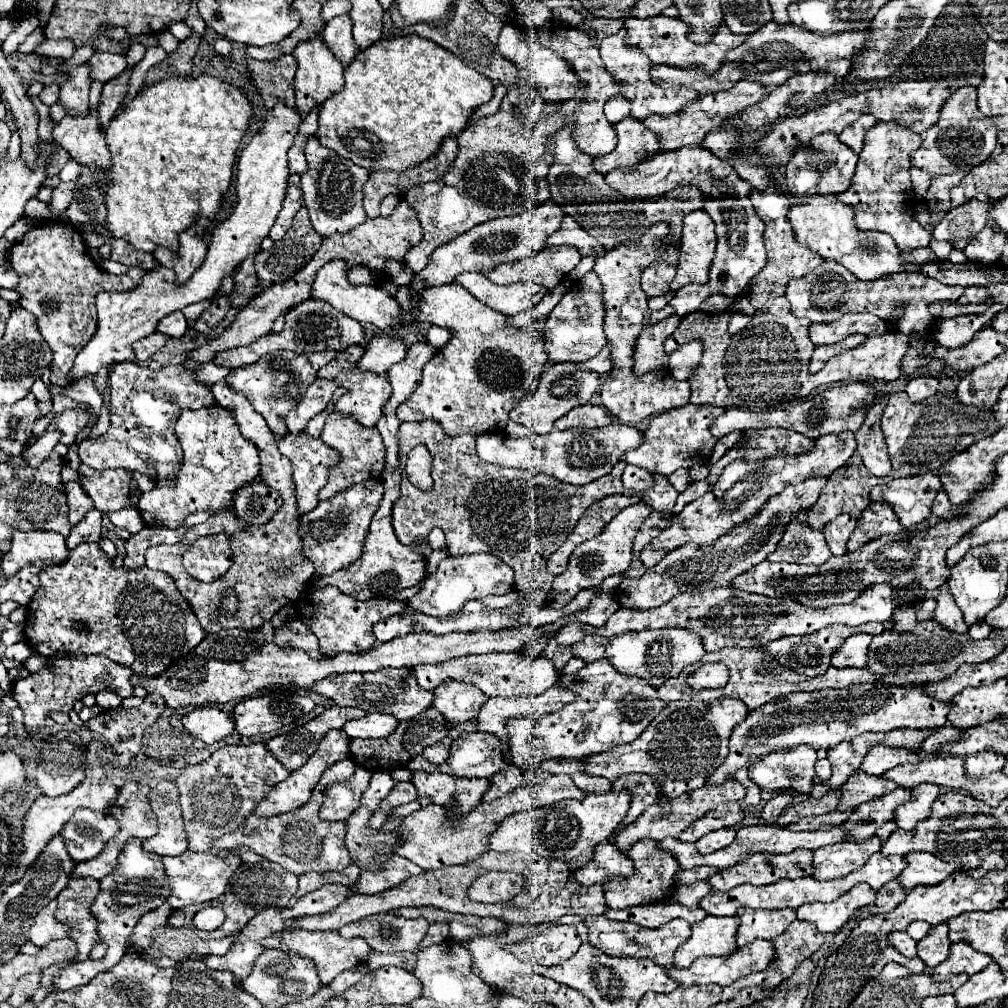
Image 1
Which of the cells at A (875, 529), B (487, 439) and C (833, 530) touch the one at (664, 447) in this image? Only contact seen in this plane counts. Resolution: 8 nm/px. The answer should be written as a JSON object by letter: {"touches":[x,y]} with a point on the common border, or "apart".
{"A":"apart","B":{"touches":[635,448]},"C":"apart"}

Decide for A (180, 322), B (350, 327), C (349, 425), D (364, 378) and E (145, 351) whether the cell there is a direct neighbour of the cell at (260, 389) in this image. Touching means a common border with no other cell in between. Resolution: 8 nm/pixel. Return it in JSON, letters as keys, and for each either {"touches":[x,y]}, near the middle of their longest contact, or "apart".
{"A":"apart","B":{"touches":[287,350]},"C":"apart","D":{"touches":[326,364]},"E":"apart"}

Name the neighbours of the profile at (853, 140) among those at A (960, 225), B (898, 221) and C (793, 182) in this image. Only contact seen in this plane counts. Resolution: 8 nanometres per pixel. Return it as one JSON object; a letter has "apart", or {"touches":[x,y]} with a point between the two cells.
{"A":"apart","B":{"touches":[864,137]},"C":{"touches":[847,146]}}

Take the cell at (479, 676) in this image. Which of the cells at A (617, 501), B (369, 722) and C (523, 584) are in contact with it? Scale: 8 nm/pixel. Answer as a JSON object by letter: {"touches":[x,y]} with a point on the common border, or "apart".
{"A":"apart","B":"apart","C":"apart"}

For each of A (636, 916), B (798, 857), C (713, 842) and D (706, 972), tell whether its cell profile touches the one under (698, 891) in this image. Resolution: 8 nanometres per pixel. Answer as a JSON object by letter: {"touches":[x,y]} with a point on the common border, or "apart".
{"A":{"touches":[685,906]},"B":{"touches":[709,884]},"C":"apart","D":"apart"}

